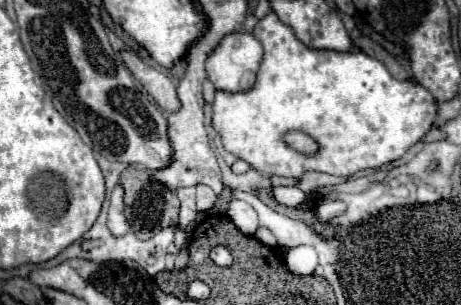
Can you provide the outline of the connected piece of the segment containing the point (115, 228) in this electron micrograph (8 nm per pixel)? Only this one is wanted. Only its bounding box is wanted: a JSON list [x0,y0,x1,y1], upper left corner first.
[108,184,130,236]

